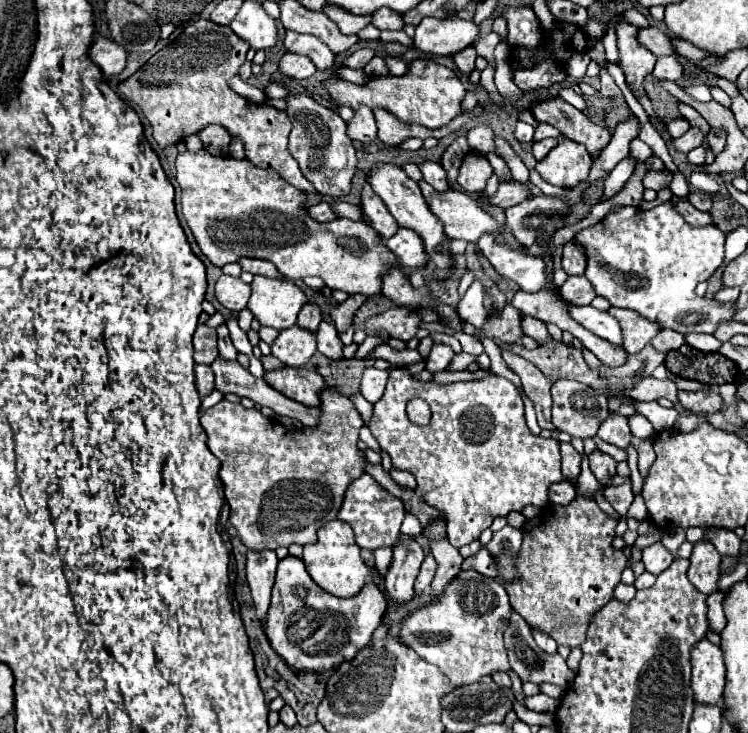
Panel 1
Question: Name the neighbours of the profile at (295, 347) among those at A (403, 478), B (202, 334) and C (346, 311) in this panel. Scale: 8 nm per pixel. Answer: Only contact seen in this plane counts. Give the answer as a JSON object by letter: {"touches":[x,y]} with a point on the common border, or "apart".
{"A":"apart","B":"apart","C":"apart"}

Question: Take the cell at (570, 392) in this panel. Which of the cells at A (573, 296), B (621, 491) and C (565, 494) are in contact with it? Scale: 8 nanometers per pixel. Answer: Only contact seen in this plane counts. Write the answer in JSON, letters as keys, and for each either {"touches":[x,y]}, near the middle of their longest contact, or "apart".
{"A":"apart","B":"apart","C":"apart"}

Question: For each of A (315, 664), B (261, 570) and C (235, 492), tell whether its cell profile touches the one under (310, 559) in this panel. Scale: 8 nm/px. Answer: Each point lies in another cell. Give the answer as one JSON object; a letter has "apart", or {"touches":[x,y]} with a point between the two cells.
{"A":{"touches":[324,588]},"B":"apart","C":{"touches":[318,530]}}

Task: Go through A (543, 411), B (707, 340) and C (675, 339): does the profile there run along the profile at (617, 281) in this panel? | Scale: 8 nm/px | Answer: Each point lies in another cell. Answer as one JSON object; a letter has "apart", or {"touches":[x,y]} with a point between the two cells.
{"A":"apart","B":{"touches":[699,332]},"C":{"touches":[674,330]}}

